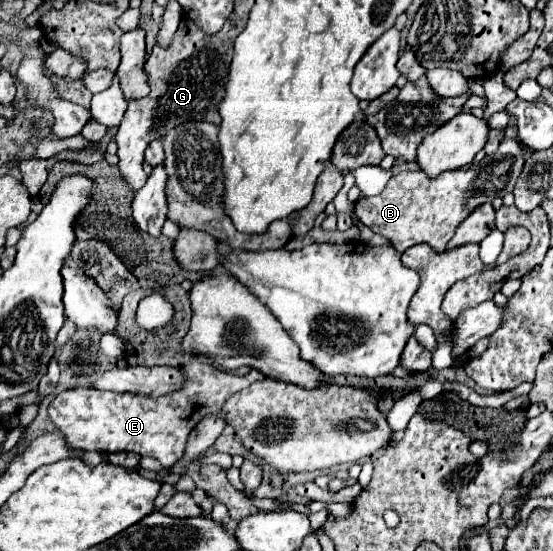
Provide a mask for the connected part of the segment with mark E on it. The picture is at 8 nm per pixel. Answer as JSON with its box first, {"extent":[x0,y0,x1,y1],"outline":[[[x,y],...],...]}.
{"extent":[48,360,264,468],"outline":[[[190,360],[182,366],[184,382],[178,390],[164,396],[142,396],[142,394],[118,394],[118,392],[100,392],[94,388],[74,388],[58,394],[48,406],[48,414],[56,428],[64,434],[66,444],[76,450],[96,450],[102,454],[108,452],[136,452],[140,456],[152,456],[160,460],[164,468],[172,466],[182,458],[186,450],[186,440],[190,430],[206,416],[214,414],[224,418],[224,402],[248,388],[252,382],[262,380],[264,374],[250,370],[246,376],[226,374],[216,370],[208,362]]]}

